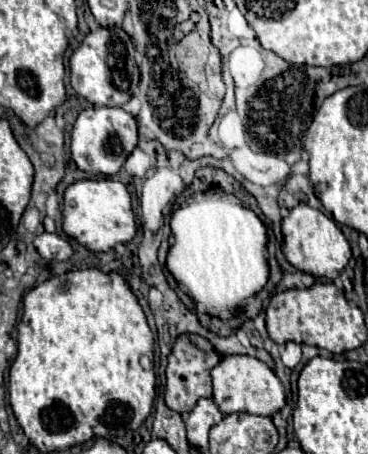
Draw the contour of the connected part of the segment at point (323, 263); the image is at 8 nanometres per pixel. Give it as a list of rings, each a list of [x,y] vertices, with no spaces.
[[[299,203],[283,219],[283,255],[295,269],[303,273],[309,273],[313,277],[337,279],[351,259],[351,247],[331,217],[317,209],[311,209],[305,203]]]

